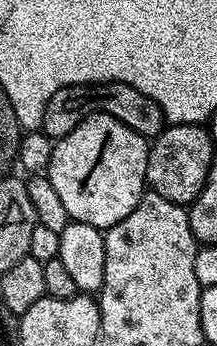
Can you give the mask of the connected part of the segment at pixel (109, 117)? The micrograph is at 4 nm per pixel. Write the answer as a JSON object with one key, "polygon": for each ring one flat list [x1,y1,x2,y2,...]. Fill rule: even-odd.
{"polygon":[[96,111,87,116,69,135,54,142,51,161,45,176,53,183,53,191,61,198,61,207,65,207,68,218,81,223,89,223,104,231,112,229,121,219,125,219,137,207,143,197,147,184,148,138,129,128,125,122,106,111]]}

